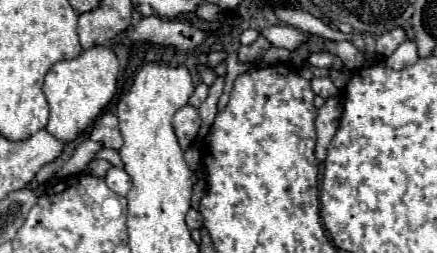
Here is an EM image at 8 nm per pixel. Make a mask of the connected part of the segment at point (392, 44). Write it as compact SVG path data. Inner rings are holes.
M398 26L398 28L382 34L382 36L376 40L376 54L388 58L404 40L406 40L406 32L404 32L402 26Z

